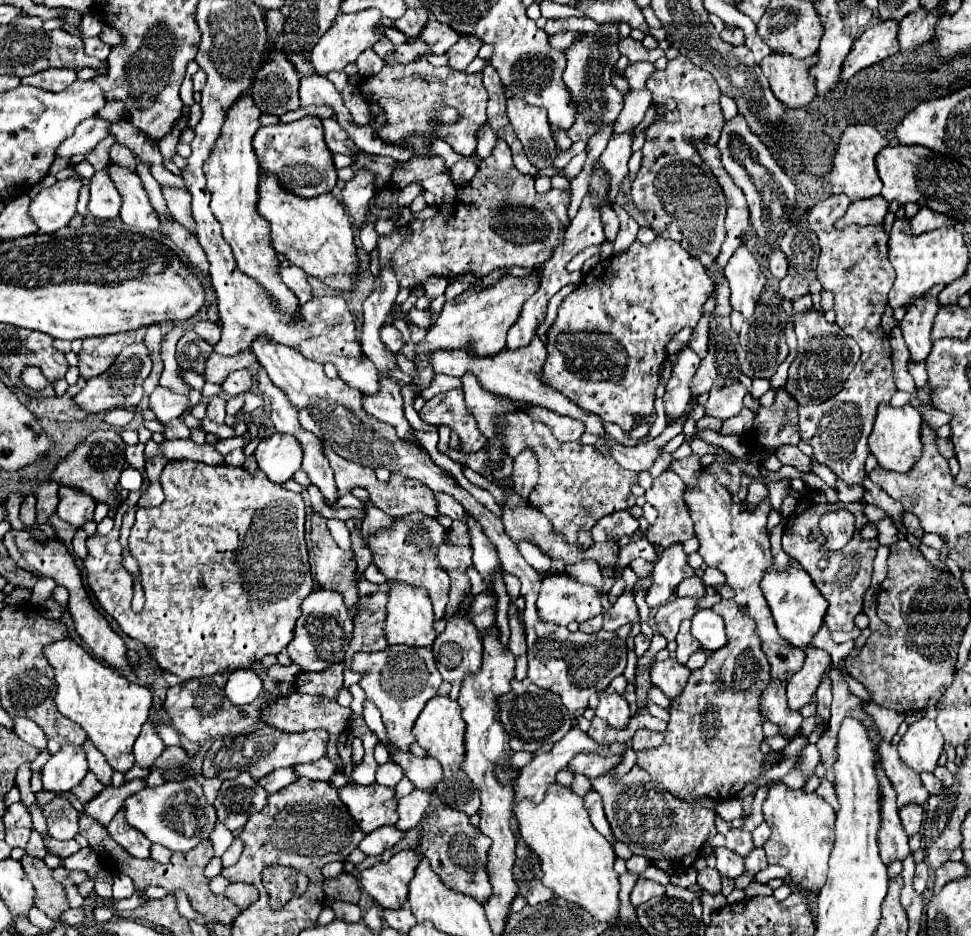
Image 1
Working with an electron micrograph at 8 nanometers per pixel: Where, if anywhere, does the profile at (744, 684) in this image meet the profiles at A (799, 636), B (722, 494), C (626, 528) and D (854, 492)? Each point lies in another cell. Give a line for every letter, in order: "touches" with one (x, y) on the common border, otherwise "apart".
A: apart
B: touches (757, 633)
C: apart
D: apart

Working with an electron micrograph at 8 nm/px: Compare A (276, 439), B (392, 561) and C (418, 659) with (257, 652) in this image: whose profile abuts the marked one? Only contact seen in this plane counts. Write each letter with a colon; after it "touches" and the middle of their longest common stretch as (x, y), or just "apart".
A: touches (268, 478)
B: apart
C: apart

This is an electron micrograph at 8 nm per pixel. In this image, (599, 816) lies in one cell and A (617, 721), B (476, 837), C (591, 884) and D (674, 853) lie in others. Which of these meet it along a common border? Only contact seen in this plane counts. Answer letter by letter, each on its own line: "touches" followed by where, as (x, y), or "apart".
A: apart
B: apart
C: touches (594, 826)
D: touches (604, 812)

